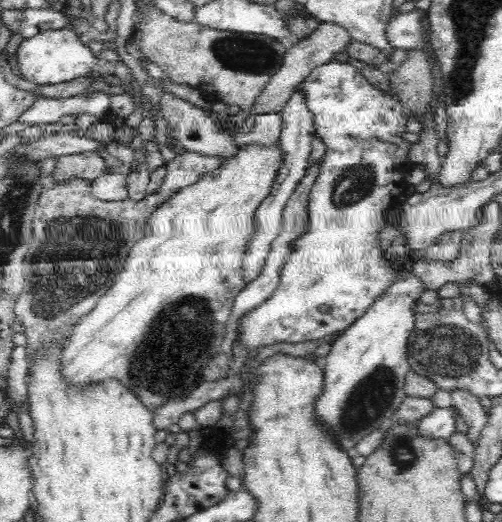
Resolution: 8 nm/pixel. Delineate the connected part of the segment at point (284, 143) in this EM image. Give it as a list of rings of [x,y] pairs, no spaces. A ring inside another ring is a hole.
[[[299,87],[292,93],[292,97],[284,106],[280,113],[280,150],[282,151],[282,163],[277,171],[276,179],[272,185],[269,194],[262,199],[257,207],[253,217],[254,231],[251,235],[250,242],[246,248],[244,259],[244,278],[247,283],[252,279],[256,279],[260,275],[260,271],[264,268],[266,259],[269,255],[272,243],[280,235],[282,227],[282,213],[286,207],[287,201],[296,189],[298,182],[306,173],[306,168],[310,165],[310,153],[312,153],[312,140],[316,136],[315,123],[313,115],[306,107],[301,89]]]

